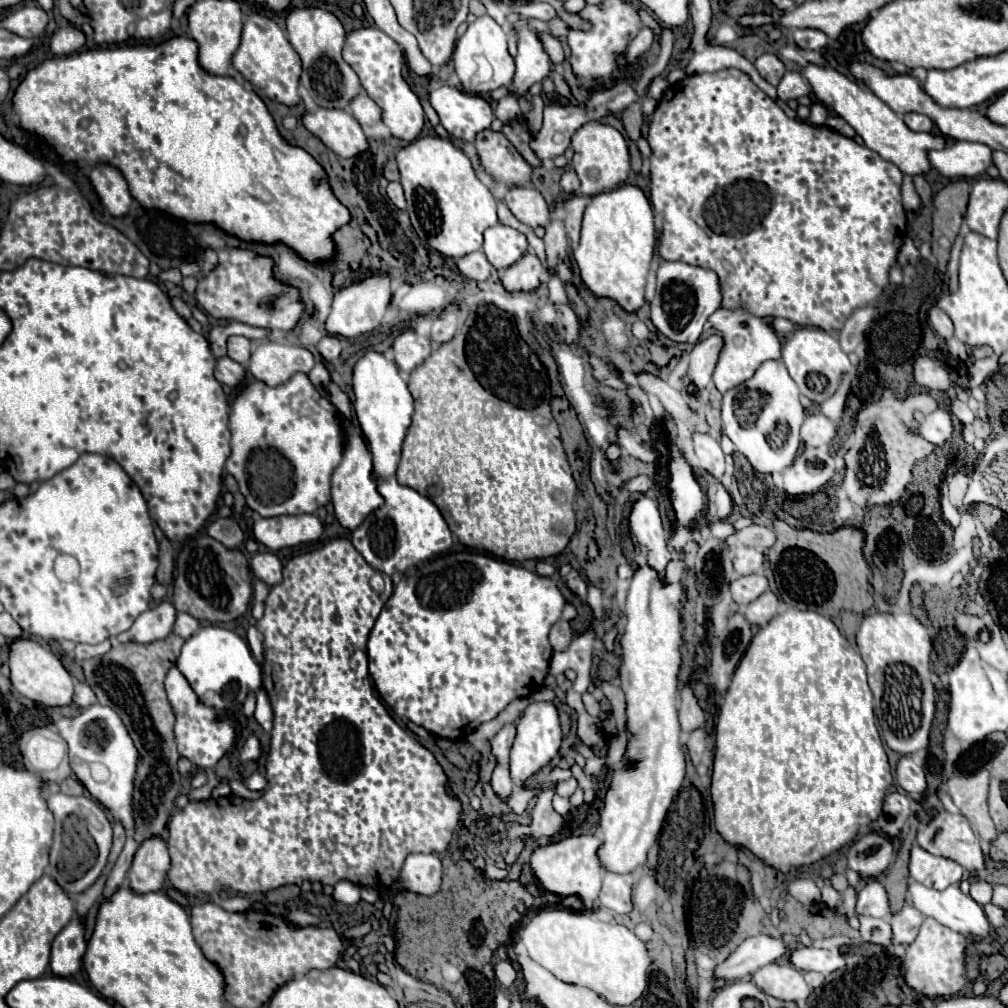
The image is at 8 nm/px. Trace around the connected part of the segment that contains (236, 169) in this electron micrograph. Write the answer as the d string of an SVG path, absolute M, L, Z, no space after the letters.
M170 38L164 44L158 44L154 48L148 48L146 44L138 46L112 46L112 48L96 48L96 50L84 50L72 56L54 56L38 64L36 68L28 70L28 74L20 80L18 88L12 96L12 108L20 118L20 126L26 132L32 132L46 140L54 148L54 152L64 162L78 162L84 160L90 166L96 164L110 164L122 172L130 186L130 194L140 202L142 208L156 208L162 212L168 212L180 220L196 222L196 224L214 224L226 234L232 234L244 242L258 242L258 244L272 244L272 242L284 242L288 248L292 248L300 258L312 264L324 264L332 262L336 258L336 244L332 234L340 230L340 226L350 222L350 212L340 200L334 196L326 170L300 146L288 144L282 134L278 132L274 118L270 116L266 104L258 98L256 92L244 88L240 82L236 82L230 76L212 76L198 64L198 44L192 38Z

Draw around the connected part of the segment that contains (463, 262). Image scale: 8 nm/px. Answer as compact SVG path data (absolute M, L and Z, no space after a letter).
M482 250L472 252L472 254L464 256L464 258L458 258L456 266L466 278L472 278L472 280L478 280L478 282L488 280L490 274L492 274L492 264L486 260Z

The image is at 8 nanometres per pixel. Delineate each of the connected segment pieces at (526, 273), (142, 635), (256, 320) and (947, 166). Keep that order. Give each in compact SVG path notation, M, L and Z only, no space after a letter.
M530 250L508 270L502 270L500 280L508 292L532 292L540 286L542 270L544 268L542 268L538 256Z
M160 602L156 608L150 608L144 614L140 614L140 618L136 618L136 622L124 634L118 634L118 640L140 644L162 640L172 632L174 622L176 622L174 604Z
M230 250L230 260L218 264L208 278L198 286L196 300L198 304L210 312L218 320L236 320L256 328L278 328L290 332L304 310L300 302L300 294L294 286L282 284L272 276L274 262L266 256L256 256L250 250Z
M950 142L944 150L930 152L932 166L948 178L976 178L992 166L992 148L976 142Z

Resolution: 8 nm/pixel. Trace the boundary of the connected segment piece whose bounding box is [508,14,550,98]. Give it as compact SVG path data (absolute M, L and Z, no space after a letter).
M508 14L508 22L518 30L518 54L516 54L516 76L508 86L508 94L522 98L530 86L540 82L550 72L550 58L538 40L538 34L528 30L526 18L520 14Z

